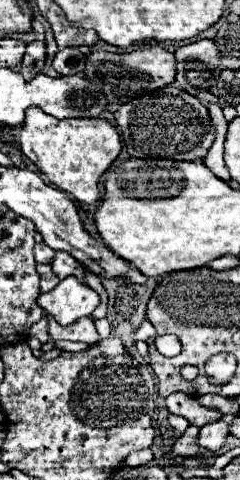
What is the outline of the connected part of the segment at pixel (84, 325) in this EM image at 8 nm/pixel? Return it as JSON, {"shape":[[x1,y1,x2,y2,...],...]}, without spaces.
{"shape":[[46,315,46,319,48,319,48,333,54,341,68,339,68,341,84,341,90,345,98,341,98,333,96,333,92,319,78,319,76,323,68,327,60,327,56,319,50,319,50,315]]}

